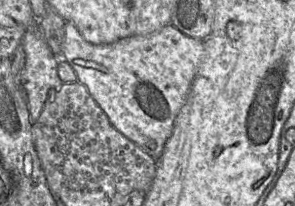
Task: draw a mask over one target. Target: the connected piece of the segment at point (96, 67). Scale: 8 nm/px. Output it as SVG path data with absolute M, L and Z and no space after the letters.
M66 22L62 58L73 68L82 83L121 134L158 160L170 138L174 122L189 95L192 82L204 54L204 42L184 35L172 24L148 35L122 38L110 44L95 45L86 41L72 22Z

